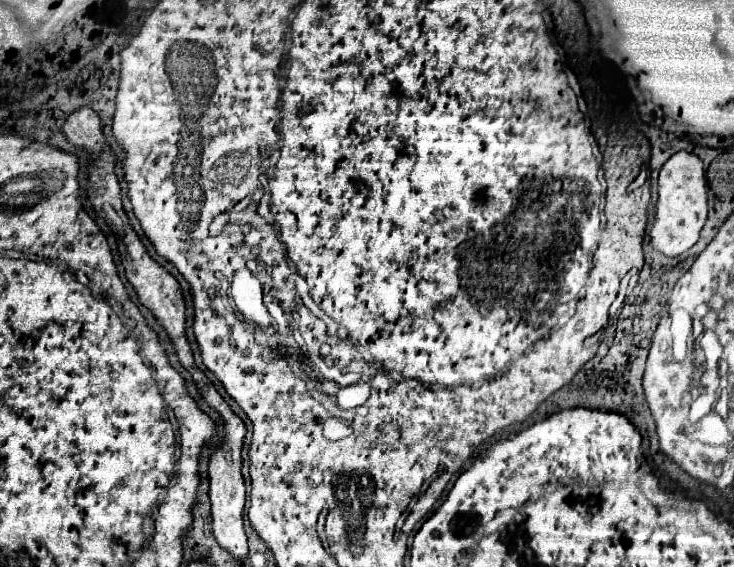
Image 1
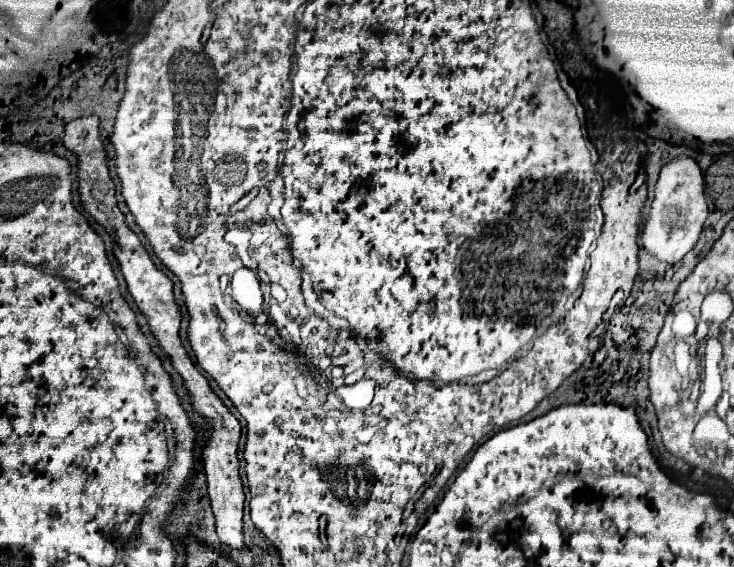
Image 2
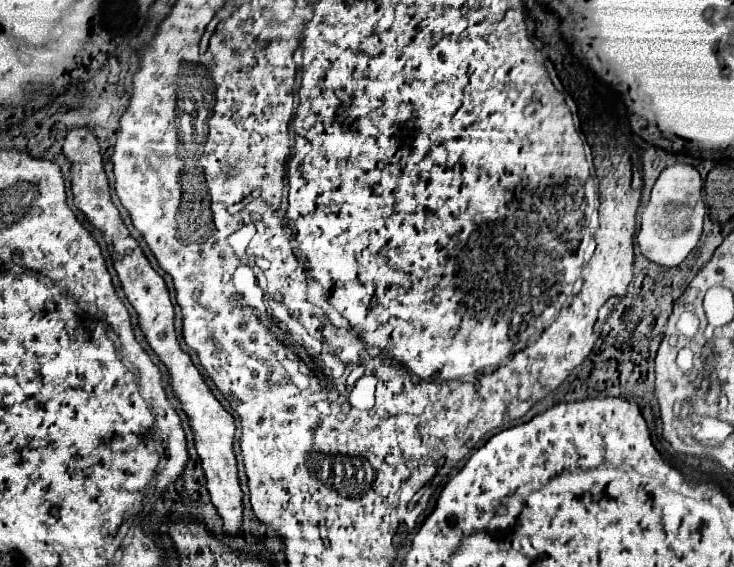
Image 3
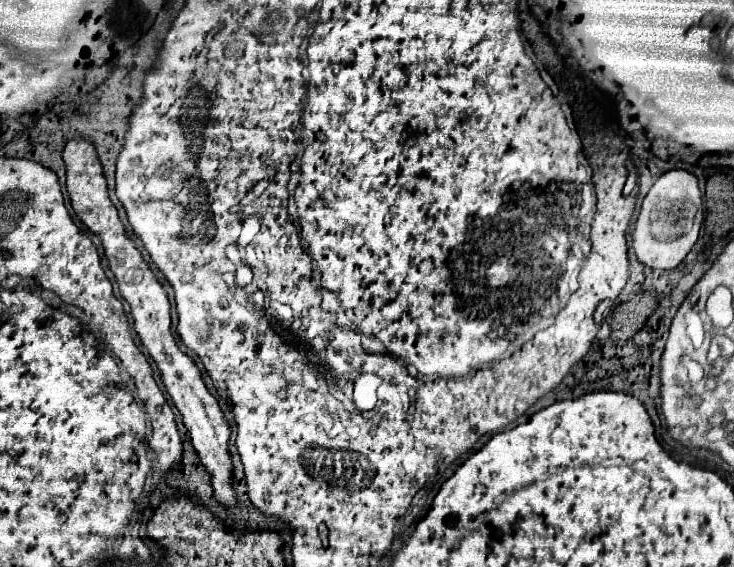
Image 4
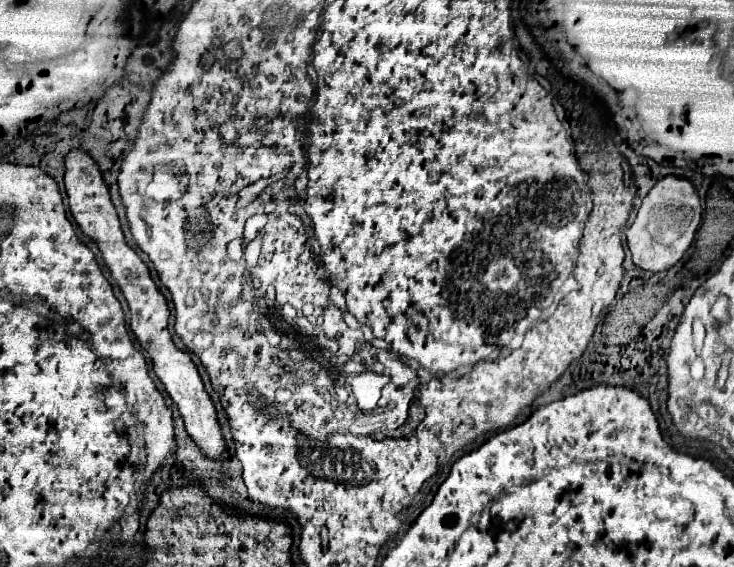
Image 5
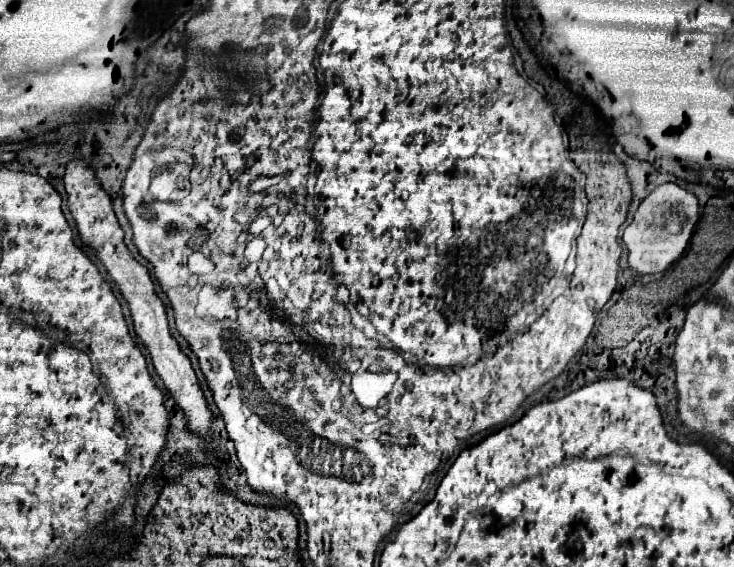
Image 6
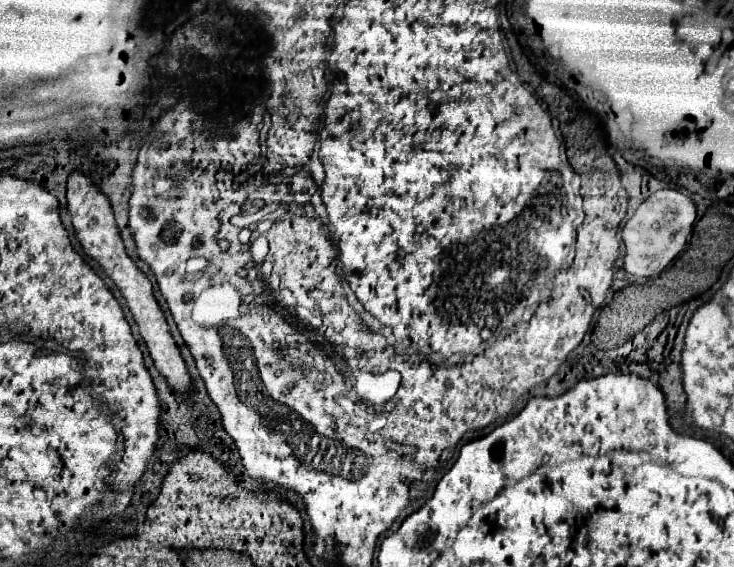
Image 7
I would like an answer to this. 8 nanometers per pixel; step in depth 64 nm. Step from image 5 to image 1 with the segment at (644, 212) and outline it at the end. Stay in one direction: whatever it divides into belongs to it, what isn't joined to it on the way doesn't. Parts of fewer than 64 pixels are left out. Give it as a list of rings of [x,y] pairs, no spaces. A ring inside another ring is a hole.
[[[676,152],[660,170],[656,220],[650,230],[650,244],[666,256],[678,256],[698,242],[708,212],[708,186],[702,160],[692,152]]]

